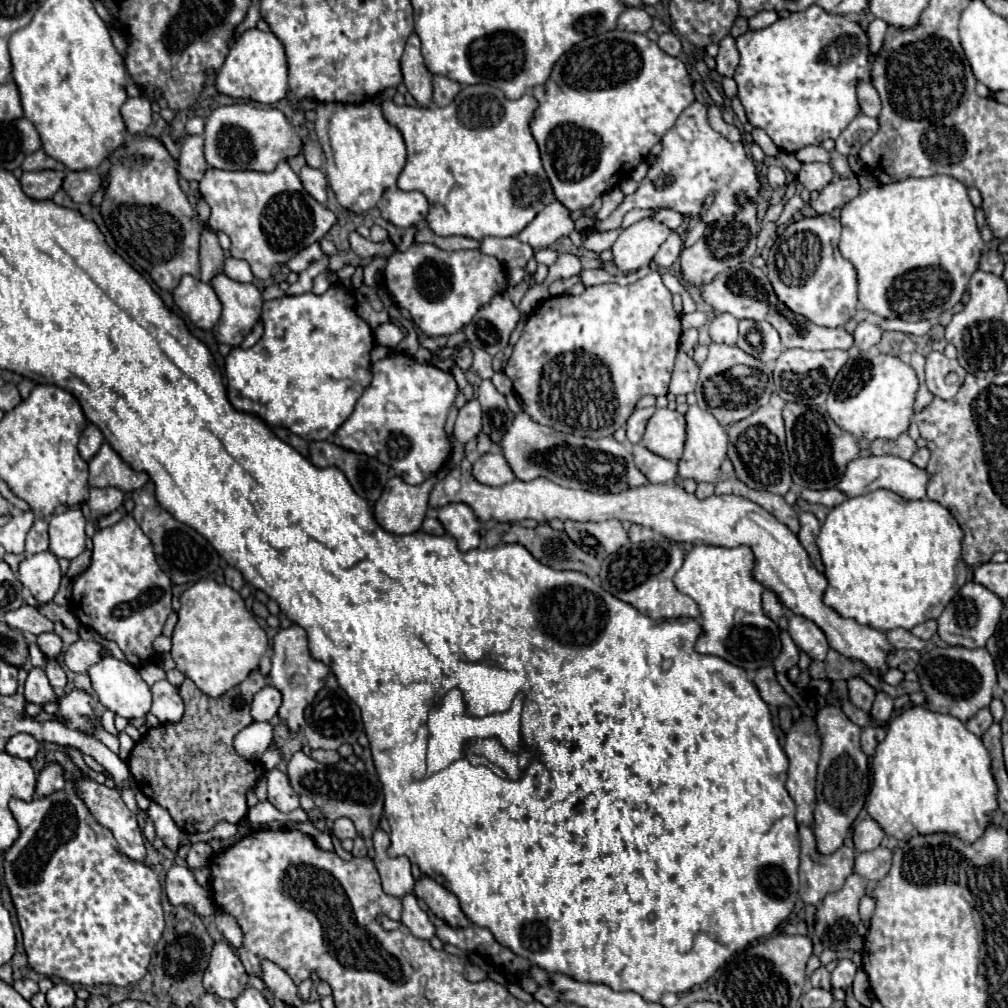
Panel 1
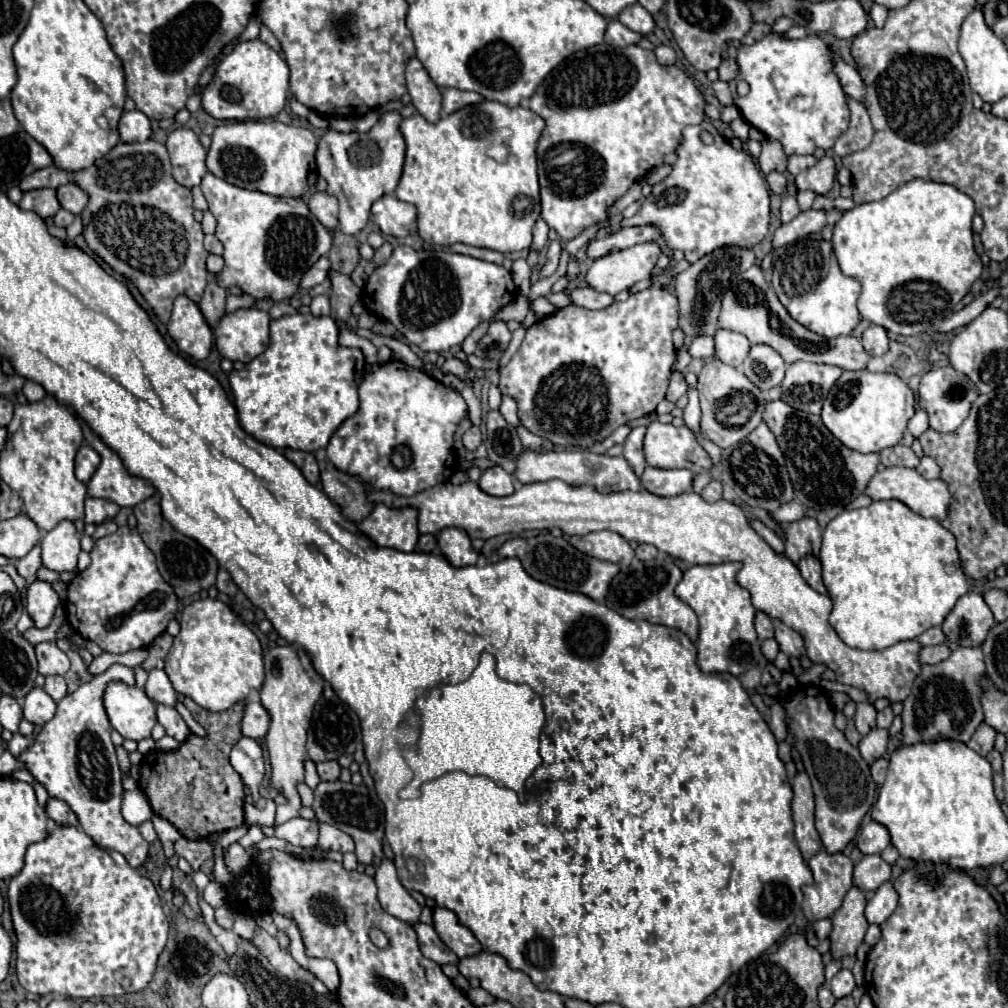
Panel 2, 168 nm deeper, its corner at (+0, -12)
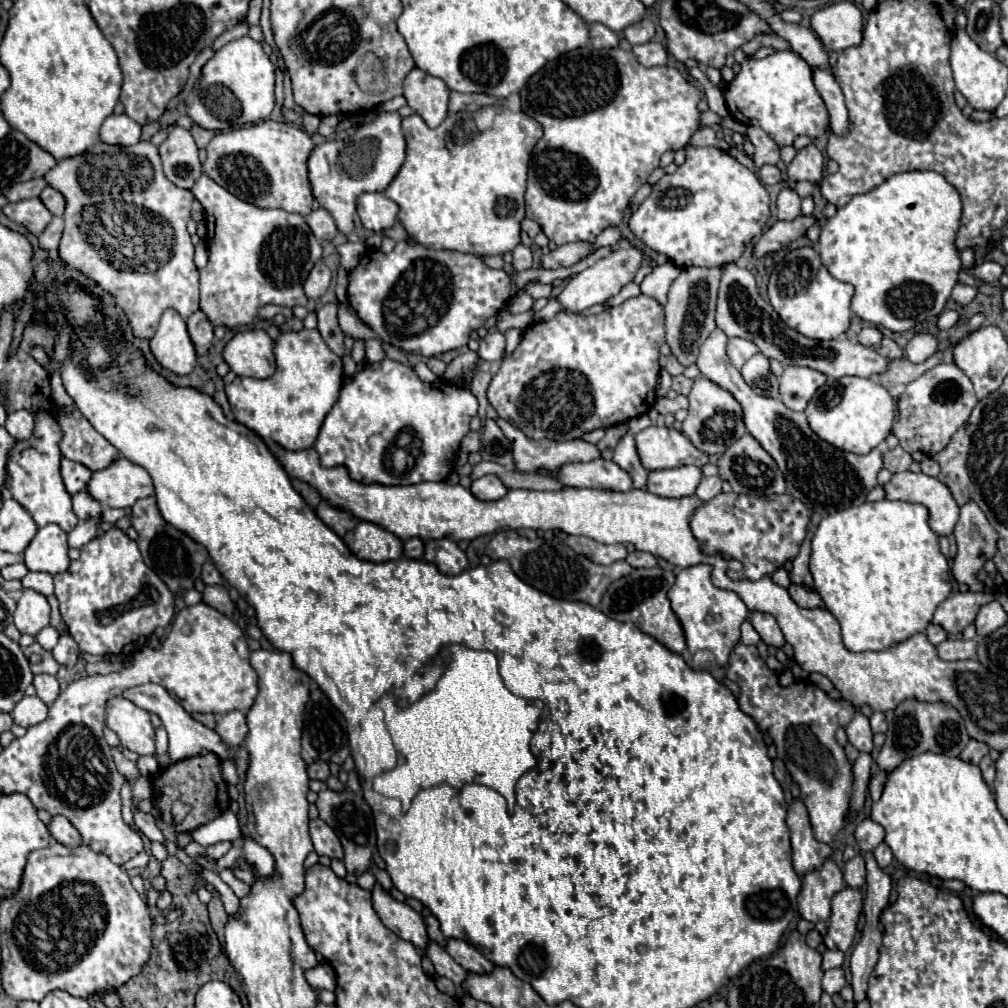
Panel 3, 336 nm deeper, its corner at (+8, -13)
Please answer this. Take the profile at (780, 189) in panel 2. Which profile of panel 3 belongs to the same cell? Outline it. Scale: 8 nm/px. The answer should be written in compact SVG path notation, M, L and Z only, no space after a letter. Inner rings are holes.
M762 165L758 177L760 177L760 181L764 185L776 185L776 183L782 181L782 173L780 173L780 169L776 165Z

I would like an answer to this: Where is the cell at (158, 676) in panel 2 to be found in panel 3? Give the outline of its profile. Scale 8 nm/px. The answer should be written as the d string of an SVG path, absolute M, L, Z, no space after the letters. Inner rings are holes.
M146 683L146 685L136 685L132 689L124 689L122 691L122 697L132 701L134 705L142 707L142 709L148 709L152 713L156 713L160 719L162 719L162 725L166 727L168 731L168 739L170 739L170 745L168 745L168 751L170 751L170 757L174 761L182 761L182 759L188 759L188 757L194 757L194 755L200 755L202 749L206 751L212 751L216 753L218 757L222 759L228 759L232 755L232 749L228 745L222 743L222 739L212 731L208 729L206 725L202 725L200 721L196 721L190 713L184 711L184 707L160 685L156 683Z

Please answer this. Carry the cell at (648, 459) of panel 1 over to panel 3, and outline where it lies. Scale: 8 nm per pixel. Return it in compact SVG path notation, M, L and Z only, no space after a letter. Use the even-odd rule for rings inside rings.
M684 465L676 469L650 471L646 489L658 497L690 497L700 481L702 469L696 465Z

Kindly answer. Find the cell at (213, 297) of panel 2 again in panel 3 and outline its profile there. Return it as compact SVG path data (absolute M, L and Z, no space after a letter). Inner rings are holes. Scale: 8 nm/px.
M196 311L192 317L188 317L186 325L188 325L190 339L194 343L196 355L198 357L206 355L208 349L212 347L212 341L214 341L214 327L212 327L212 323L206 319L206 315L202 311Z

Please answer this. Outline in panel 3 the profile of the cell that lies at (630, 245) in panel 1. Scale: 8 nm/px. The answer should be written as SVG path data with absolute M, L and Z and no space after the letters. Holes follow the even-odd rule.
M630 245L630 247L614 249L608 257L596 261L592 267L584 269L584 271L578 273L574 279L570 279L570 281L566 283L566 287L558 293L556 299L558 299L558 303L562 305L562 309L564 309L566 313L580 313L580 311L596 305L596 303L604 303L606 299L618 295L620 289L634 279L636 271L638 271L640 265L642 265L642 259L644 259L644 255L642 255L642 251L640 251L638 247L632 247L632 245Z

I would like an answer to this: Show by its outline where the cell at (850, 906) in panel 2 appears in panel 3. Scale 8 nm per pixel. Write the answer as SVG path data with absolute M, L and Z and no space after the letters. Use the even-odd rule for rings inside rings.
M846 887L832 897L832 917L824 943L828 949L848 951L858 933L858 919L862 911L862 893Z

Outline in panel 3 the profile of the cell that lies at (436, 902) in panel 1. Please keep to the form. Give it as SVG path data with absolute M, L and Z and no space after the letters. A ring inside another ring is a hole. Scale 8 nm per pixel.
M448 939L448 947L446 951L452 955L452 959L456 963L460 963L466 971L470 973L478 973L478 975L488 975L492 973L494 965L472 945L468 945L466 941L460 939Z

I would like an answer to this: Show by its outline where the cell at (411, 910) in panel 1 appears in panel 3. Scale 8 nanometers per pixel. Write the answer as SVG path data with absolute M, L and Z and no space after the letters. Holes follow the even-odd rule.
M430 943L428 949L426 949L426 955L428 955L430 961L434 963L434 969L436 969L438 975L448 977L448 979L450 979L452 983L456 983L456 985L460 985L462 981L466 981L468 973L466 973L440 945Z

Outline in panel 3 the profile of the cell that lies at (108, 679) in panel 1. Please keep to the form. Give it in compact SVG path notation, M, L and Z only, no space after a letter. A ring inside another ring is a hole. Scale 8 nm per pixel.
M112 697L106 705L106 725L118 735L122 747L138 755L154 755L156 729L150 723L148 711L124 697Z

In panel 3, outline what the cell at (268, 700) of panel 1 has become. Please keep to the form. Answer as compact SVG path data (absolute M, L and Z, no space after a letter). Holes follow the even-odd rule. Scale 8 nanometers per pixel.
M232 711L232 713L226 713L226 715L218 715L214 731L220 735L220 739L226 745L230 745L230 747L242 745L244 737L248 733L244 713L242 711Z

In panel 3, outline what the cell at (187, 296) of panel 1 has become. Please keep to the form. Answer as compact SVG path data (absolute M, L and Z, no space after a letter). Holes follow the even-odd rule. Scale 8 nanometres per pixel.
M174 309L164 311L160 327L150 339L150 351L160 367L174 375L188 375L198 359L186 329L186 321Z

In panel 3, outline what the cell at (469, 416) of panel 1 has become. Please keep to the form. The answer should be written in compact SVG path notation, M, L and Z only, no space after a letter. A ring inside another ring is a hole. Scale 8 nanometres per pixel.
M470 431L470 433L462 439L460 449L462 449L464 453L476 453L476 451L480 451L480 433L478 433L478 431Z

